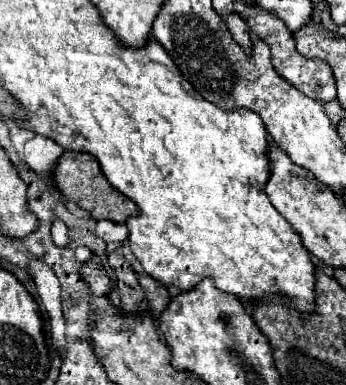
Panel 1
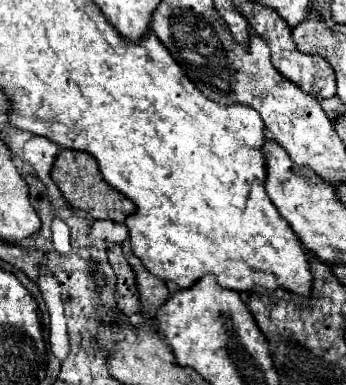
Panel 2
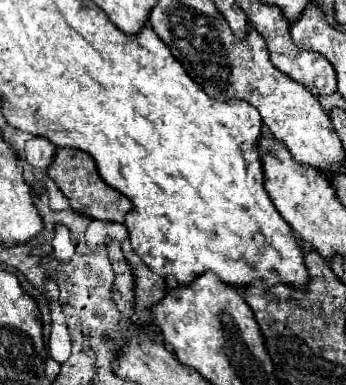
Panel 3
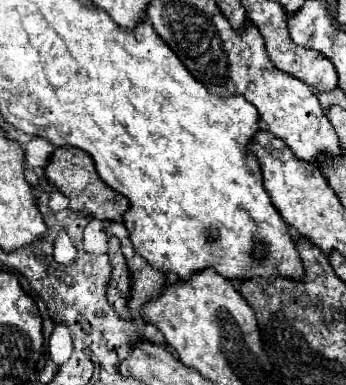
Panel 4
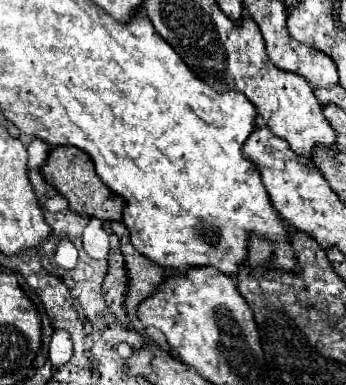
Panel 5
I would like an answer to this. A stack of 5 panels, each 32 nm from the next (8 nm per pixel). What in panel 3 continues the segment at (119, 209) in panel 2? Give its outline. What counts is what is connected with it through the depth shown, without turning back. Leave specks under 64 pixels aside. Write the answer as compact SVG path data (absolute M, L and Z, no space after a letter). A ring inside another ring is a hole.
M58 148L54 154L54 160L46 172L50 180L56 182L56 186L62 190L62 194L70 200L70 208L96 220L110 220L110 222L124 222L126 212L132 208L130 200L110 188L98 174L96 162L90 154L76 150L76 148Z

